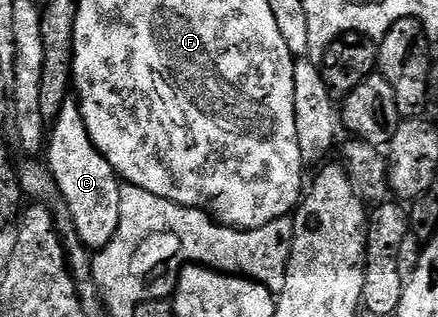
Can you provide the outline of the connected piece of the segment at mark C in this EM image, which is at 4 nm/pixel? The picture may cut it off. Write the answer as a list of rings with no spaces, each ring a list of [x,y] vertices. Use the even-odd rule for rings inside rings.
[[[66,102],[62,112],[51,124],[47,136],[47,163],[49,173],[55,178],[57,191],[69,207],[75,230],[90,250],[100,250],[115,238],[119,226],[119,198],[123,187],[115,169],[91,142],[87,126],[81,120],[81,110],[76,103]]]

